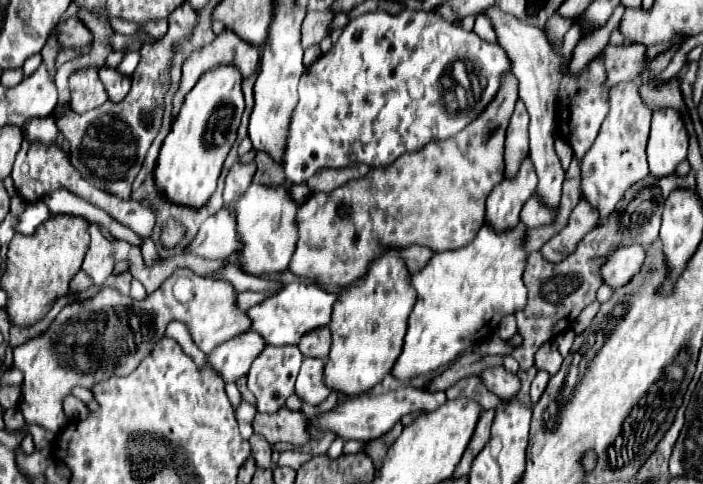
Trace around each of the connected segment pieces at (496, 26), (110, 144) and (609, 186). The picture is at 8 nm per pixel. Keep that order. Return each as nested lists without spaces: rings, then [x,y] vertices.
[[[499,6],[485,8],[479,14],[489,18],[491,26],[497,34],[497,42],[505,48],[507,56],[511,56],[513,74],[519,80],[519,98],[527,106],[527,112],[531,118],[531,122],[529,122],[529,140],[531,140],[529,158],[533,160],[535,172],[539,178],[533,194],[541,200],[543,206],[557,208],[559,200],[561,200],[561,184],[565,180],[565,172],[563,172],[559,158],[555,156],[555,148],[553,148],[553,142],[555,142],[555,138],[553,138],[553,130],[555,130],[555,84],[559,84],[561,81],[563,62],[571,58],[573,48],[582,38],[581,25],[578,21],[572,25],[563,38],[561,54],[557,54],[551,52],[551,46],[547,44],[543,30],[517,20],[515,16],[499,10]]]
[[[183,2],[167,20],[169,32],[159,42],[145,44],[141,48],[141,62],[133,72],[131,90],[121,102],[105,102],[103,106],[85,114],[75,114],[73,110],[63,112],[63,104],[57,106],[59,132],[69,142],[71,164],[75,164],[75,168],[87,182],[95,184],[97,188],[103,188],[105,192],[111,192],[113,196],[119,196],[121,200],[131,198],[131,184],[143,164],[151,142],[159,132],[163,118],[163,94],[167,92],[169,80],[169,62],[175,52],[173,46],[179,46],[183,40],[189,38],[197,16],[191,4]]]
[[[621,82],[611,88],[609,114],[601,126],[595,144],[581,164],[583,172],[587,172],[587,176],[581,176],[581,190],[583,196],[587,196],[589,204],[599,212],[599,224],[603,224],[615,212],[617,202],[625,196],[625,192],[649,174],[645,160],[649,122],[651,110],[639,96],[639,84]]]

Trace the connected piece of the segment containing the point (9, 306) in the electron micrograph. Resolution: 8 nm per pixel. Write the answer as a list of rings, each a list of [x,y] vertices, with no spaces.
[[[53,214],[37,228],[35,234],[13,236],[7,252],[7,264],[1,274],[1,288],[9,298],[3,308],[7,312],[9,324],[33,326],[45,318],[57,298],[69,294],[69,282],[79,272],[83,256],[89,248],[87,224],[89,222],[85,218]]]

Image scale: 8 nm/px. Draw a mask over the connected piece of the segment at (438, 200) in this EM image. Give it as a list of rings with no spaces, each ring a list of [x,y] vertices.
[[[511,74],[511,80],[503,84],[499,96],[495,96],[495,100],[489,104],[487,112],[479,116],[479,120],[473,120],[463,132],[459,132],[459,136],[451,140],[429,144],[429,148],[423,148],[423,152],[399,156],[399,160],[395,160],[391,168],[379,168],[375,188],[369,184],[369,172],[367,178],[349,182],[329,194],[311,194],[309,200],[297,212],[299,242],[289,264],[289,270],[295,276],[305,276],[319,284],[349,286],[367,274],[369,264],[373,264],[381,256],[383,248],[387,250],[419,244],[431,248],[433,252],[445,252],[467,246],[485,222],[485,200],[489,192],[505,176],[503,142],[515,102],[517,80]]]

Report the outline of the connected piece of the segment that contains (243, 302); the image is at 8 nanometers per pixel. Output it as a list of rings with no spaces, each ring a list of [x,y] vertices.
[[[239,292],[237,294],[237,306],[247,312],[247,308],[251,308],[253,304],[261,304],[263,300],[271,298],[273,294],[275,292]]]

